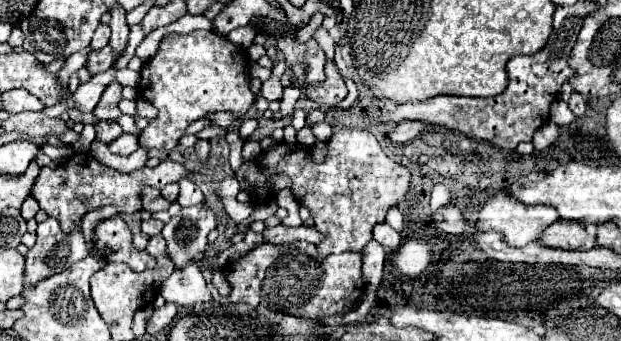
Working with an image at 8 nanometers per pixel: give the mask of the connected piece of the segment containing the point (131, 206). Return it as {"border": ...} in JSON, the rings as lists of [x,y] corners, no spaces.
{"border":[[[82,152],[82,154],[74,154],[72,158],[62,162],[56,170],[42,168],[40,176],[36,178],[36,182],[32,186],[30,196],[36,198],[40,208],[50,218],[56,218],[60,222],[60,228],[64,234],[70,234],[74,228],[80,228],[78,222],[82,220],[82,216],[86,212],[108,206],[108,204],[116,206],[122,214],[140,212],[142,210],[140,194],[146,186],[162,190],[166,184],[178,182],[186,174],[188,174],[188,170],[182,164],[170,162],[170,160],[160,162],[156,168],[140,168],[130,174],[120,174],[118,170],[100,164],[90,152]]]}

